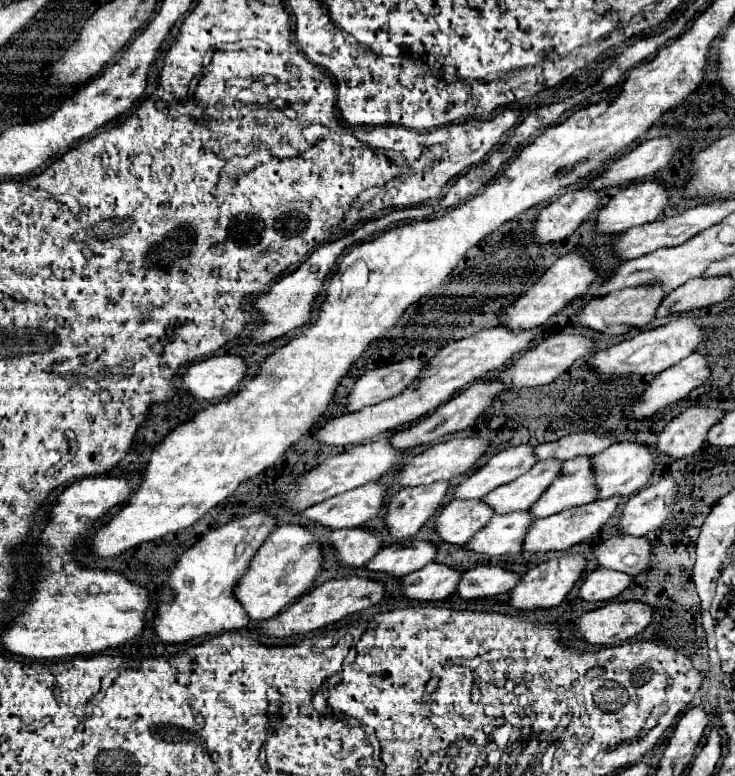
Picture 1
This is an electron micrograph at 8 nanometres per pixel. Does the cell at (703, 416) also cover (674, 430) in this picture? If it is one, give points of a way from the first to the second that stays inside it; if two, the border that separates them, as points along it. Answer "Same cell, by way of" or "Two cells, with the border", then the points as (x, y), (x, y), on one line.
Same cell, by way of (688, 421)

